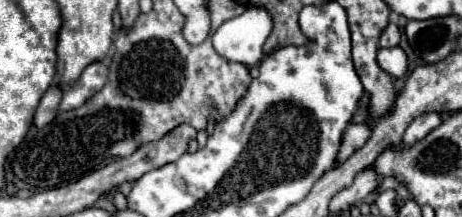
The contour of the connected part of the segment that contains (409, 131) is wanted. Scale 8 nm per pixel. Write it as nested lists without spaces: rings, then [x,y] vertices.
[[[425,113],[425,115],[413,119],[413,121],[409,123],[409,127],[405,129],[405,135],[403,135],[401,145],[403,145],[403,147],[415,145],[415,143],[421,141],[425,135],[429,135],[429,131],[433,131],[437,125],[441,125],[441,117],[439,117],[437,113]]]

